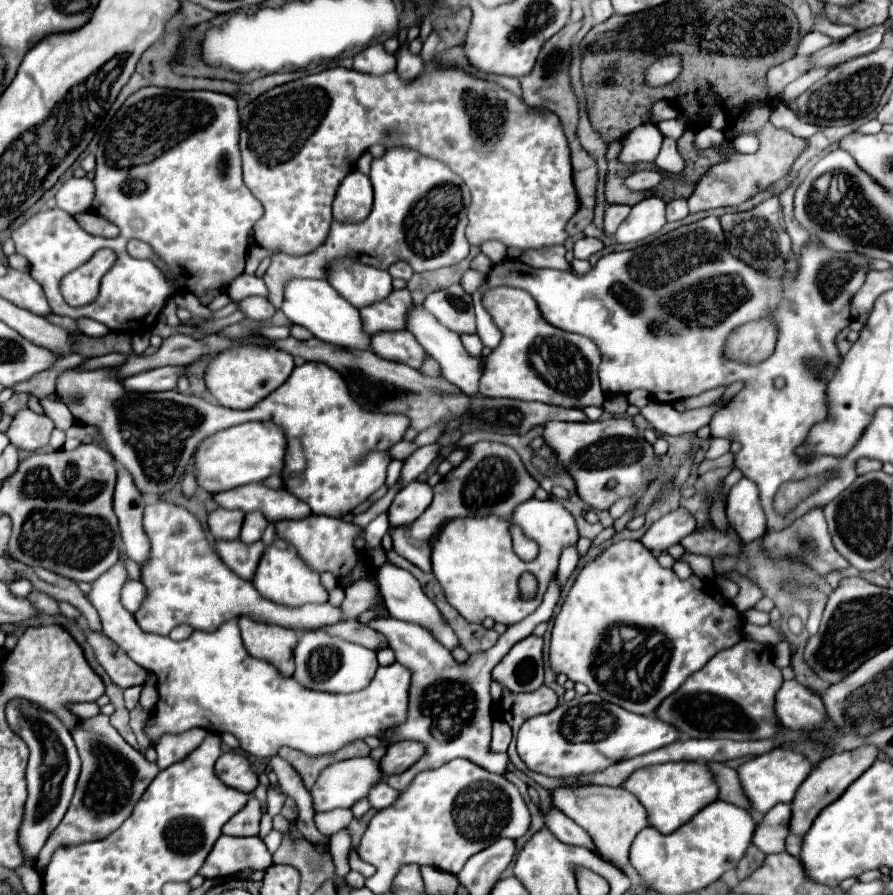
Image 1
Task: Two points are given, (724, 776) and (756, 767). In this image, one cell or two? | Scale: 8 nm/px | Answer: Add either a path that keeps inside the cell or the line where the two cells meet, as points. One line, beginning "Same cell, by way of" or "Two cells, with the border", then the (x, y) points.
Two cells, with the border (736, 770), (737, 774), (739, 775), (741, 788), (743, 789), (743, 792), (745, 793), (747, 800), (750, 801), (752, 809)

